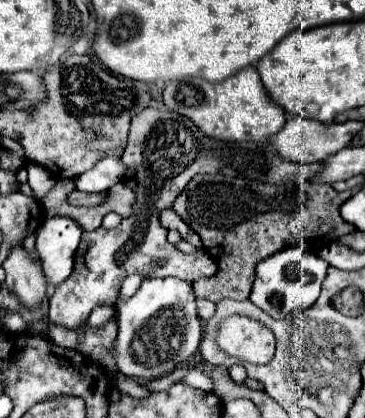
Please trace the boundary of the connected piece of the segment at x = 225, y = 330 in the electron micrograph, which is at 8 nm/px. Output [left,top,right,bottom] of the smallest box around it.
[217,315,275,363]

